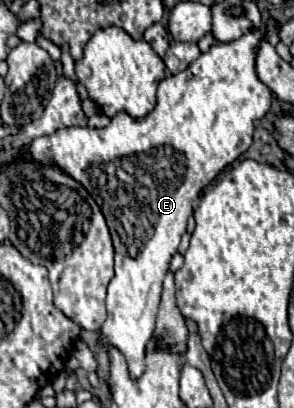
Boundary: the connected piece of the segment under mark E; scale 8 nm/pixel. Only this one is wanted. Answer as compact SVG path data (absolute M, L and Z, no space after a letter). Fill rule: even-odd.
M273 17L231 43L211 45L211 49L201 53L187 69L183 69L183 73L163 79L157 91L157 107L141 119L133 119L129 113L121 111L107 127L63 127L53 135L37 137L19 149L23 159L57 167L79 181L105 213L115 247L115 277L107 289L107 321L103 323L101 333L105 347L117 347L127 357L129 373L135 379L145 371L143 355L155 331L163 277L169 269L173 253L179 247L181 235L187 231L187 219L193 213L193 201L229 163L249 149L255 121L265 117L271 107L273 93L267 89L267 85L263 85L263 81L259 81L255 73L255 49L259 49L259 41L263 41L269 27L277 27Z

